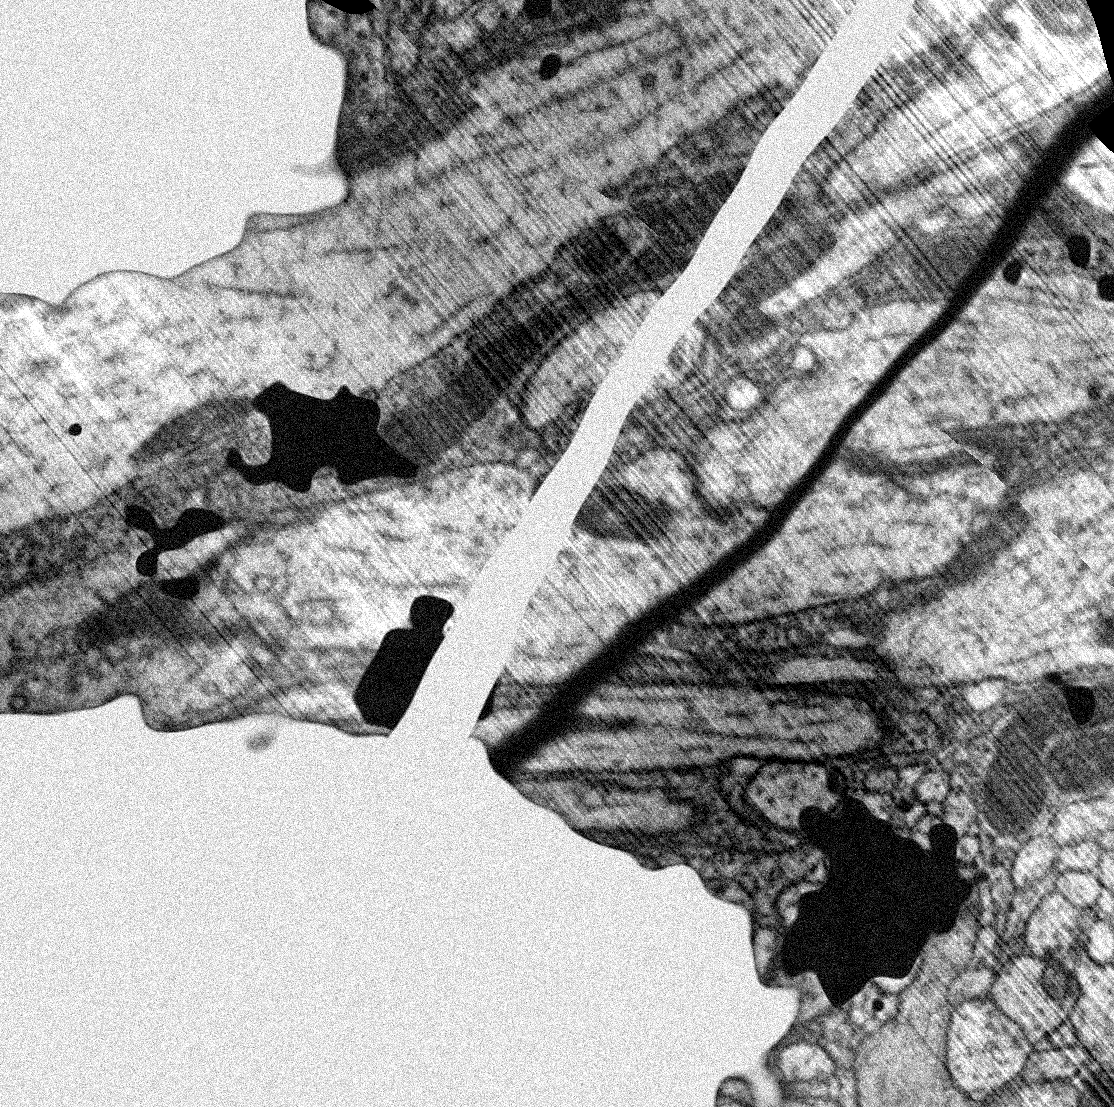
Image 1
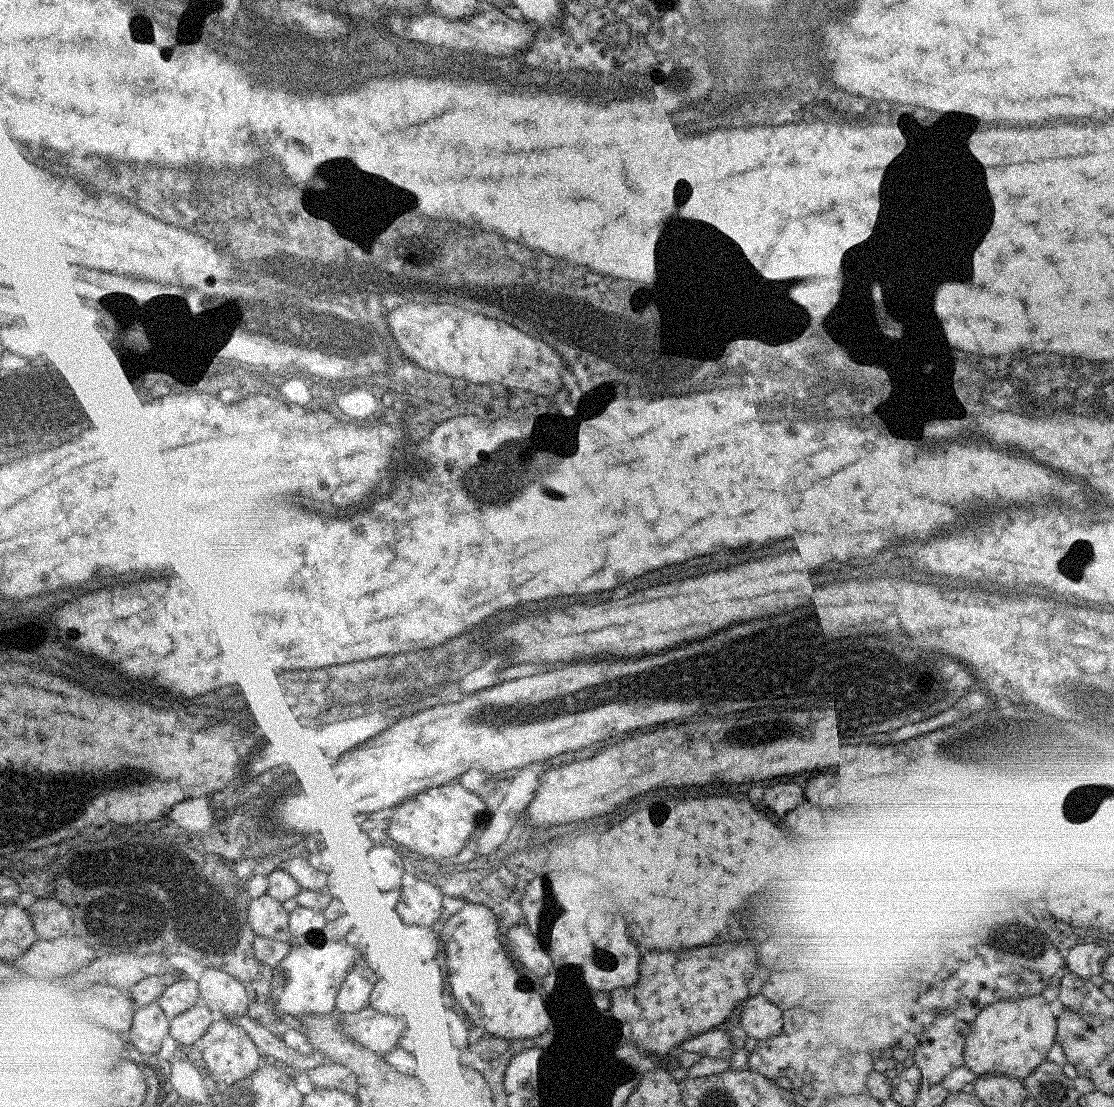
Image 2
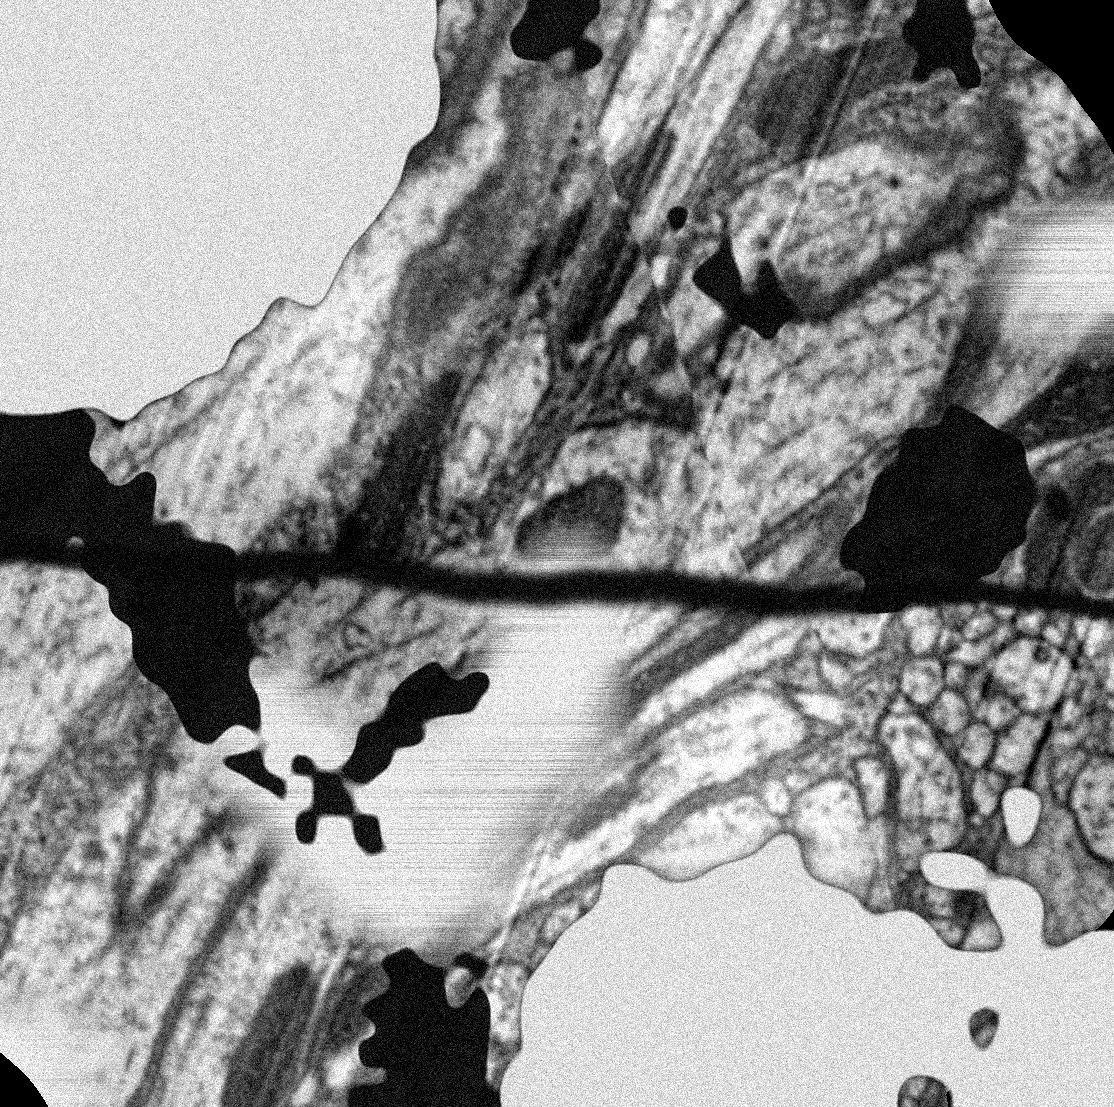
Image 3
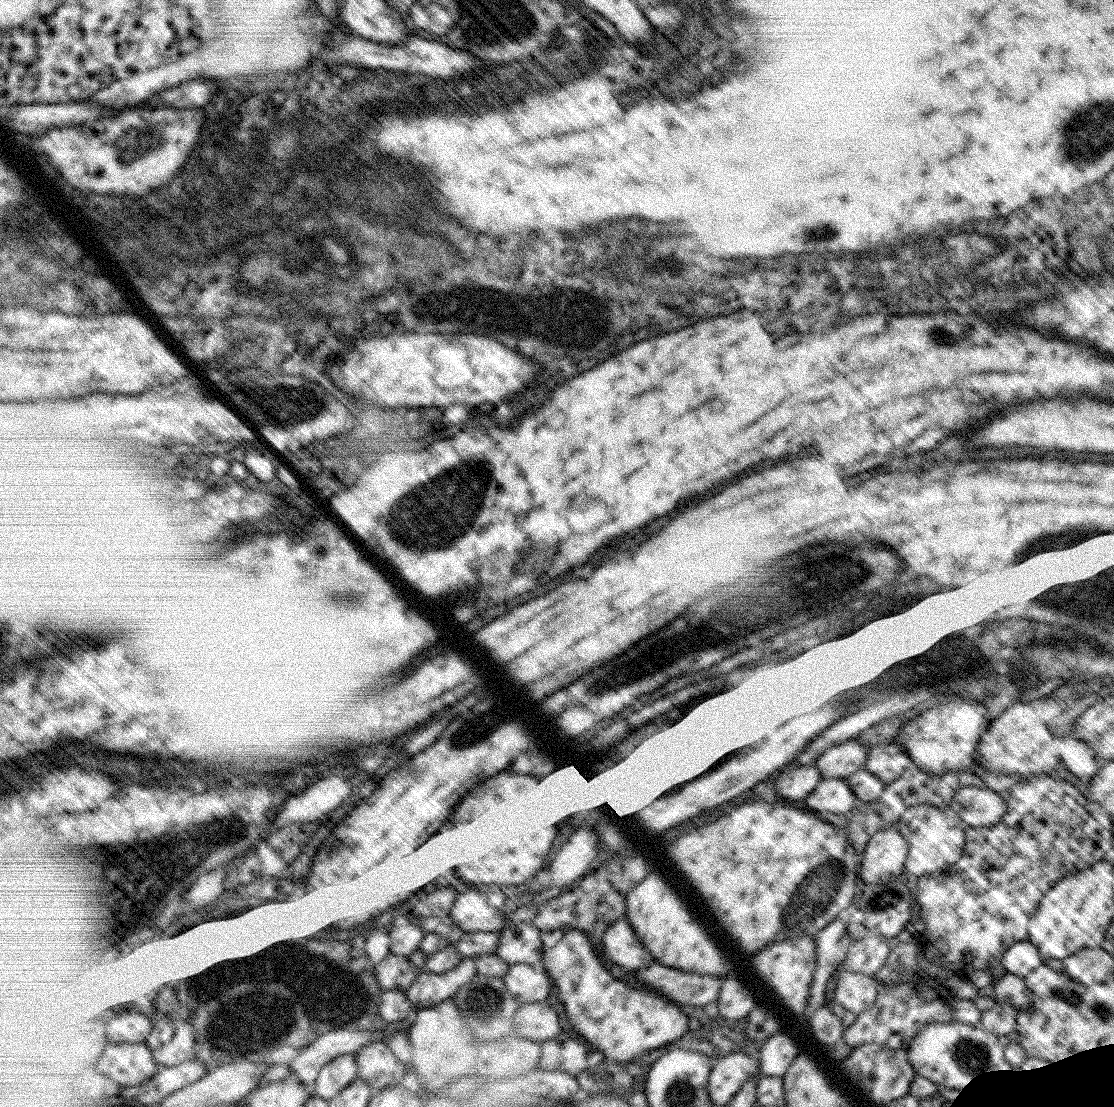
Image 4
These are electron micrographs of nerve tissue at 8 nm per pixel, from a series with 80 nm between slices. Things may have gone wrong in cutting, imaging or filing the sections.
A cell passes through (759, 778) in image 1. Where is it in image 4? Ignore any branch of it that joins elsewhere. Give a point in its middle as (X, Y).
(507, 847)

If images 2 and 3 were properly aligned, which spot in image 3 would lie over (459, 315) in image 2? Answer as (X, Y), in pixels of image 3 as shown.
(493, 360)

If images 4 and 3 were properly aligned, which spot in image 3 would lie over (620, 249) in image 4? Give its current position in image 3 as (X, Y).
(281, 542)

